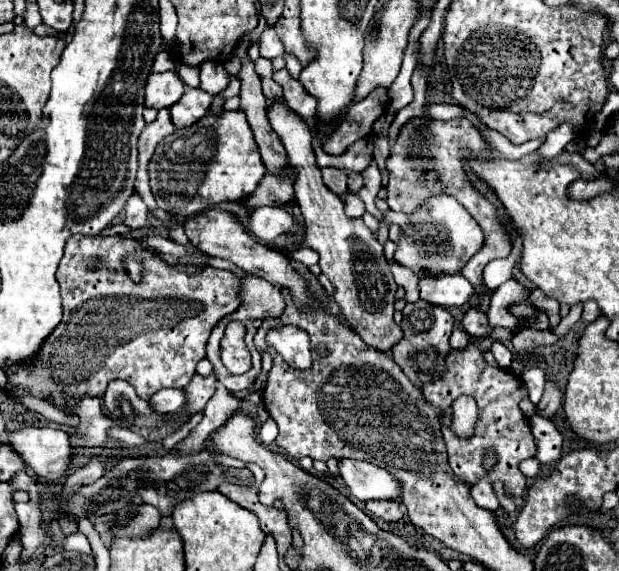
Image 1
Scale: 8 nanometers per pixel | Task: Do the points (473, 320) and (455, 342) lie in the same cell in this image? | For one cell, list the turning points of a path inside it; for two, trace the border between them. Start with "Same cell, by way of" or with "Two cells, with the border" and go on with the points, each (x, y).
Two cells, with the border (460, 324), (461, 328), (466, 333), (468, 333), (468, 335), (471, 335), (476, 340)

